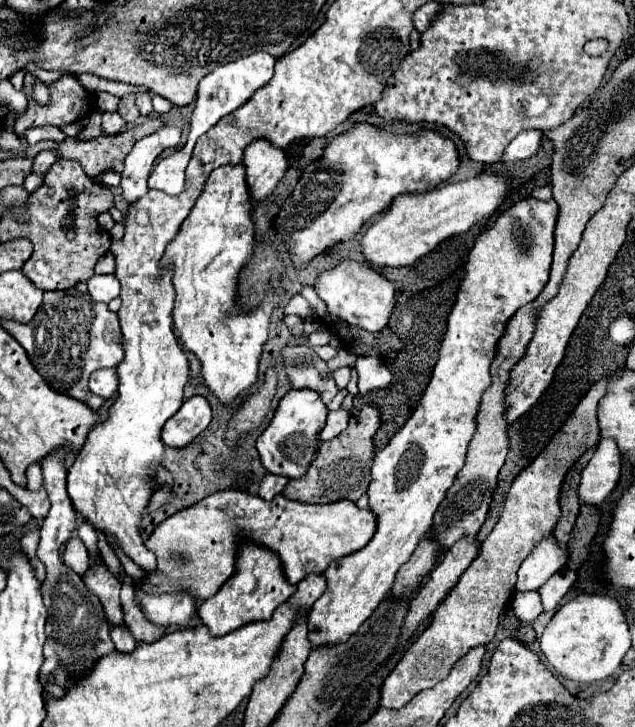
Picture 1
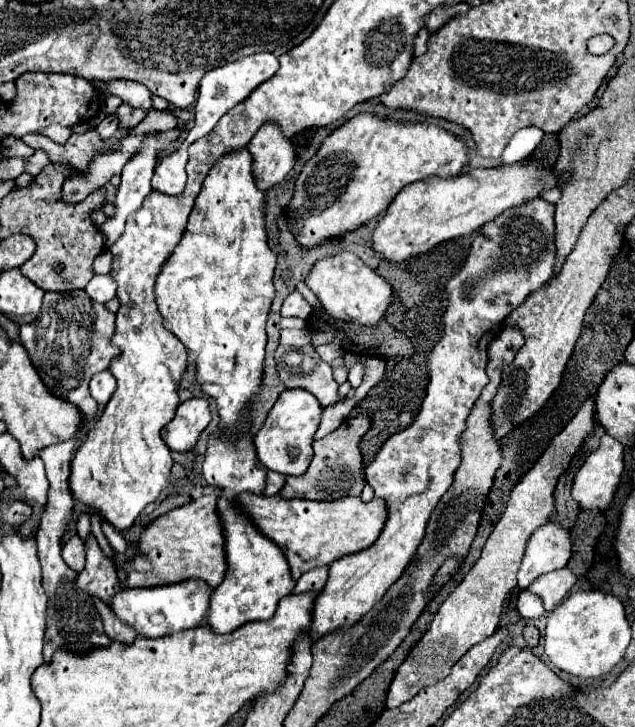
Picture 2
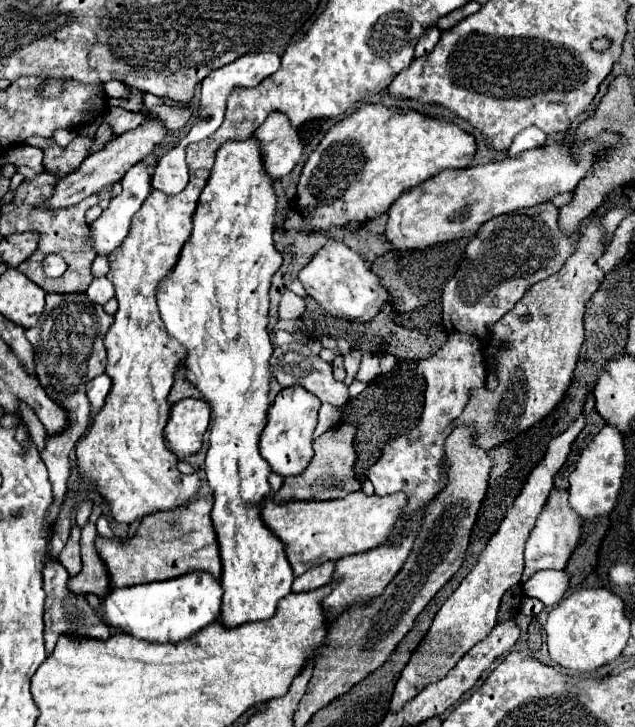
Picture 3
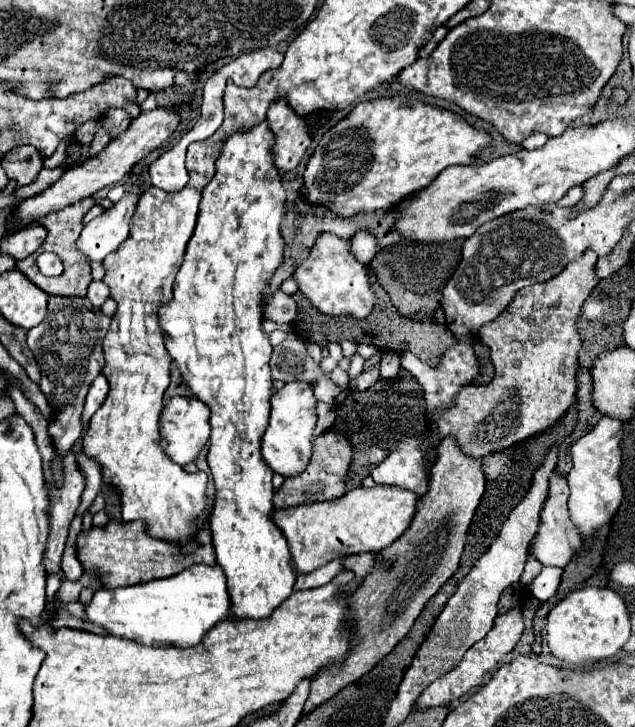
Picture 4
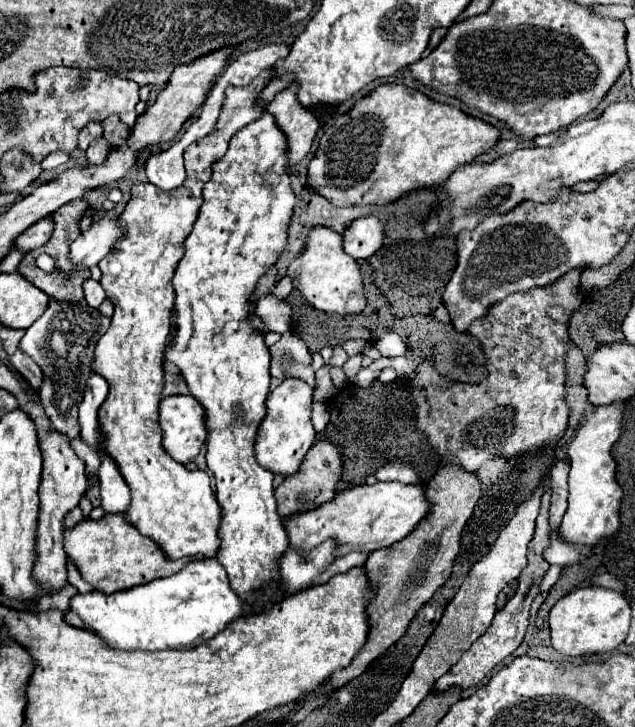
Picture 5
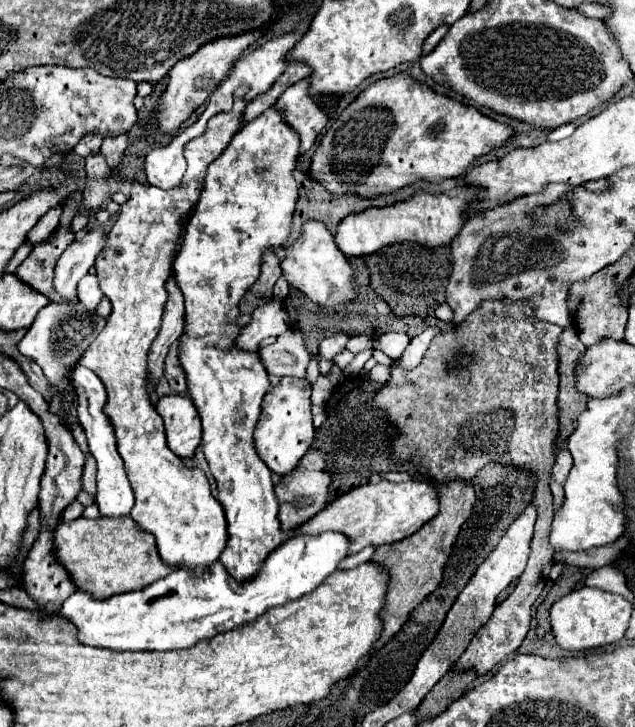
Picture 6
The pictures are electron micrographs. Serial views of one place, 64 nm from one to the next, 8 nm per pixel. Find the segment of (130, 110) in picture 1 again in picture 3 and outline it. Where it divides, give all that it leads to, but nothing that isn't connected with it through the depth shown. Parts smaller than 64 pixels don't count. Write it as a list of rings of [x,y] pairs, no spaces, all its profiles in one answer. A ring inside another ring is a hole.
[[[110,108],[104,114],[104,120],[112,124],[112,128],[114,128],[116,134],[122,134],[122,132],[128,132],[132,128],[138,128],[140,122],[144,120],[144,112],[142,110],[130,112],[126,108]]]

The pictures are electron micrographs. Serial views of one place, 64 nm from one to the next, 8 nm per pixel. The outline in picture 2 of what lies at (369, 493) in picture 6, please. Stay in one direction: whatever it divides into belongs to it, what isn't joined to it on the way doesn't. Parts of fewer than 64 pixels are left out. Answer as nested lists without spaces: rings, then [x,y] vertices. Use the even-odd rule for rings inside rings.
[[[240,494],[234,498],[234,504],[244,512],[252,524],[284,552],[292,580],[298,580],[304,572],[312,568],[328,566],[330,562],[356,554],[380,536],[386,522],[386,504],[384,500],[370,500],[368,504],[360,498],[340,498],[332,502],[310,502],[310,500],[284,500],[276,496],[260,494]]]

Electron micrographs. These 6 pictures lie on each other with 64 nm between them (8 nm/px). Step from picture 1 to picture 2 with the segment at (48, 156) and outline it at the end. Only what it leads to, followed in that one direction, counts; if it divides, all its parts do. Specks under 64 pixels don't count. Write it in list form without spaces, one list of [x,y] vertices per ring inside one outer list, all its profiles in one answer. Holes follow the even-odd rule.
[[[36,150],[34,156],[32,156],[32,158],[28,160],[28,164],[26,164],[26,172],[30,172],[32,176],[38,176],[40,170],[42,170],[46,164],[50,164],[48,154],[46,154],[44,150]]]

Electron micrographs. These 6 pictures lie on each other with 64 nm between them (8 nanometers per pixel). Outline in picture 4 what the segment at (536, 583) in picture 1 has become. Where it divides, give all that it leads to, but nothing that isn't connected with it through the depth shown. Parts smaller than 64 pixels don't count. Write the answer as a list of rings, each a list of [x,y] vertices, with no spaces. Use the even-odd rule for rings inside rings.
[[[552,474],[550,476],[550,494],[548,494],[548,500],[546,500],[542,512],[540,512],[540,526],[536,530],[536,538],[532,538],[530,548],[528,548],[528,552],[532,556],[536,556],[536,560],[542,566],[564,568],[572,560],[572,556],[582,550],[582,538],[580,538],[580,532],[576,532],[576,526],[572,524],[572,520],[568,516],[566,500],[568,500],[566,478]]]

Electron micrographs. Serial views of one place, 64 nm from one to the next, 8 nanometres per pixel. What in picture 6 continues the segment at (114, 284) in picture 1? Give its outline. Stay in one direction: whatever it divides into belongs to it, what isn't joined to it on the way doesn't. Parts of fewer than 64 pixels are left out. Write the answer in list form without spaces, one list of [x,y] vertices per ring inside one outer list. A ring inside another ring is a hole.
[[[86,274],[80,284],[78,284],[78,298],[80,302],[88,308],[88,310],[94,310],[100,300],[102,300],[102,292],[100,292],[100,286],[98,286],[98,280],[94,274]]]

